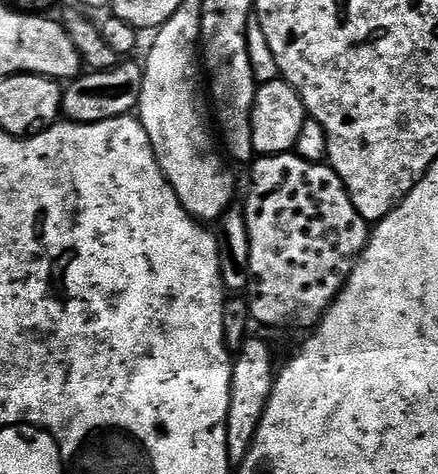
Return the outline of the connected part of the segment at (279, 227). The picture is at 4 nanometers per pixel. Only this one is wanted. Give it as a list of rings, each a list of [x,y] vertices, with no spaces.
[[[287,153],[255,158],[250,169],[250,192],[246,195],[246,207],[244,206],[248,237],[253,241],[250,245],[250,285],[248,288],[250,318],[255,324],[263,323],[266,327],[287,327],[290,331],[303,330],[302,332],[305,332],[307,329],[318,326],[318,322],[326,316],[330,306],[334,304],[334,298],[341,293],[342,286],[350,280],[350,274],[354,271],[358,258],[361,257],[362,250],[366,247],[368,224],[364,217],[360,217],[360,213],[356,213],[350,194],[346,191],[338,174],[326,163],[309,163],[296,153]]]

